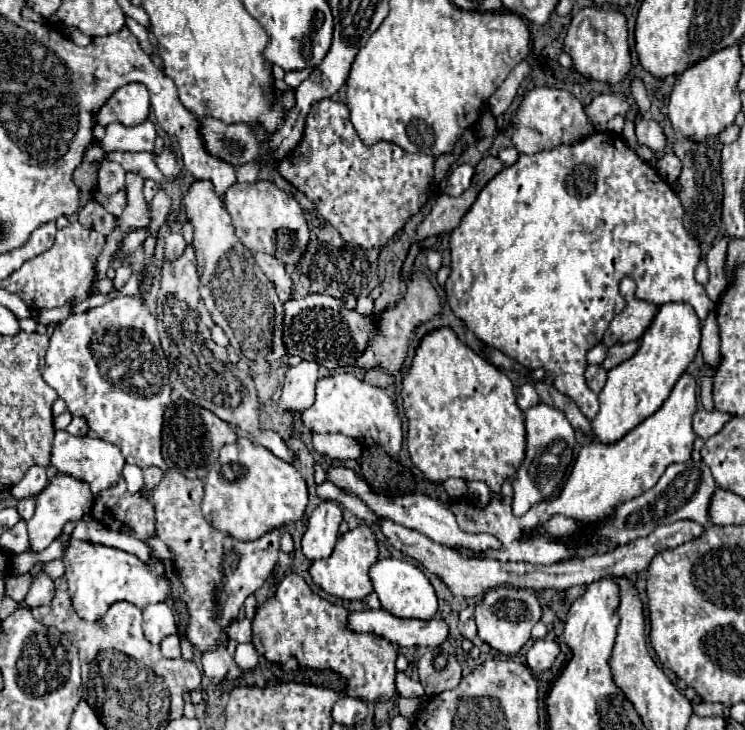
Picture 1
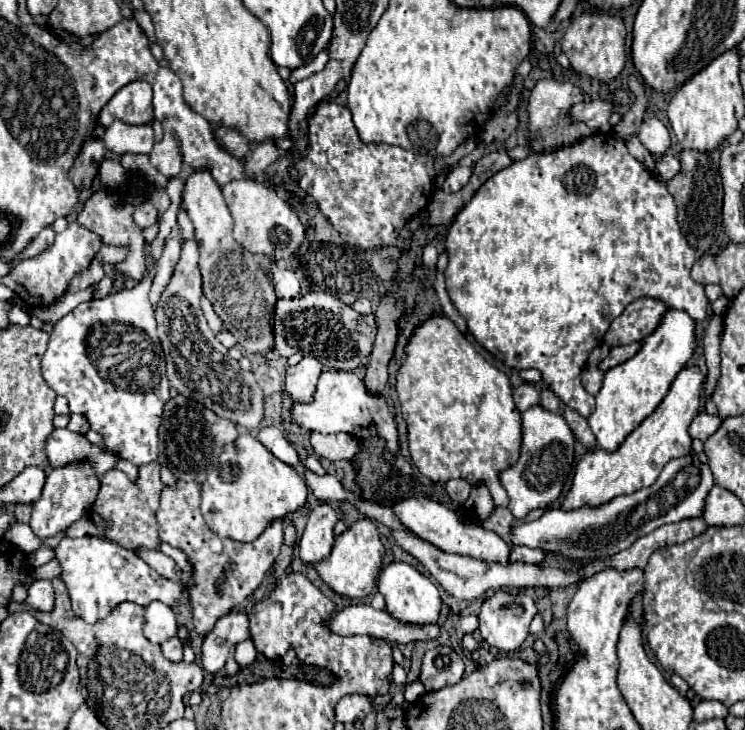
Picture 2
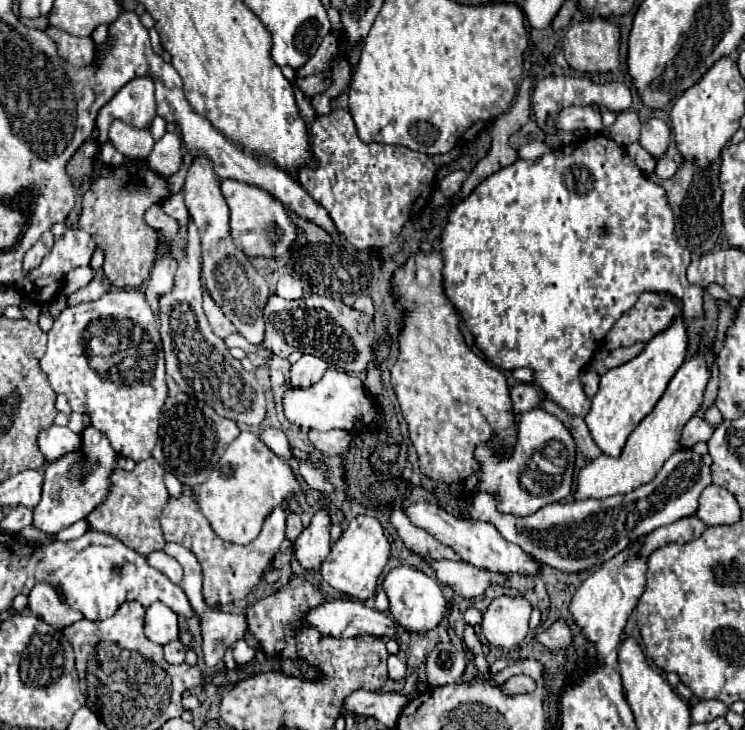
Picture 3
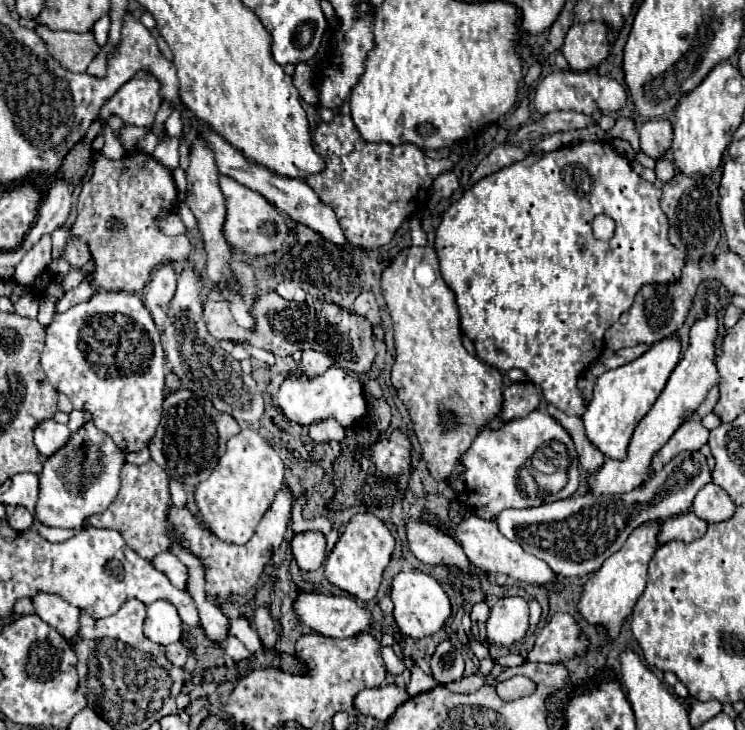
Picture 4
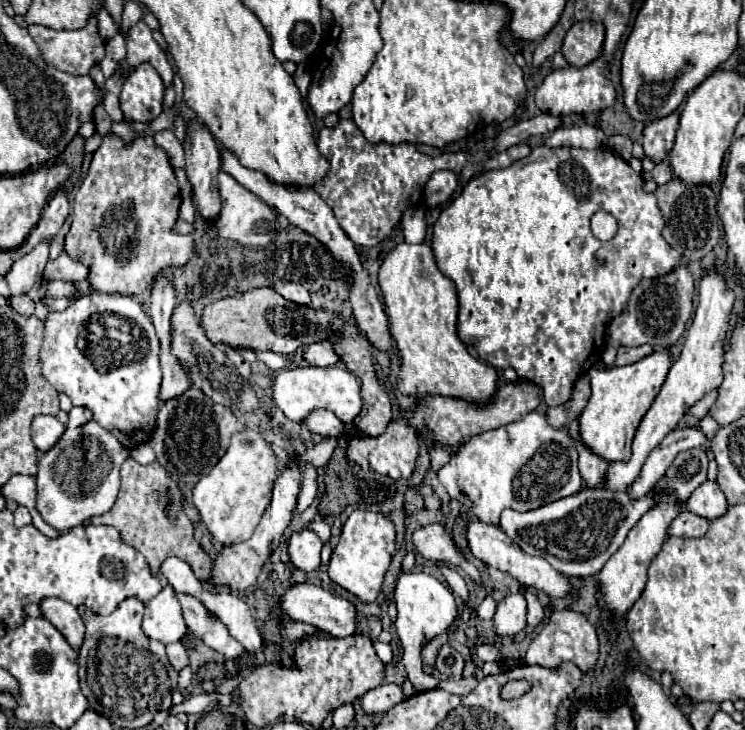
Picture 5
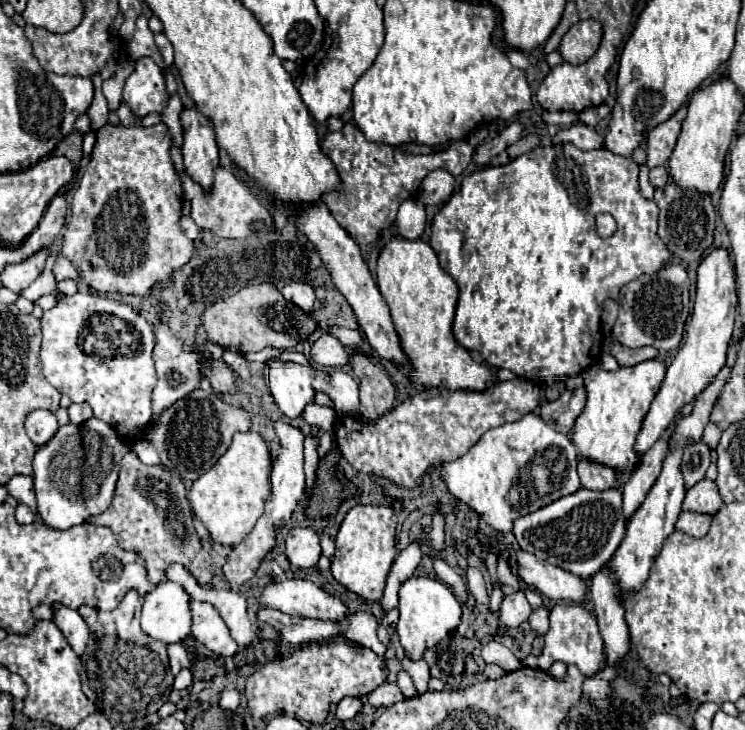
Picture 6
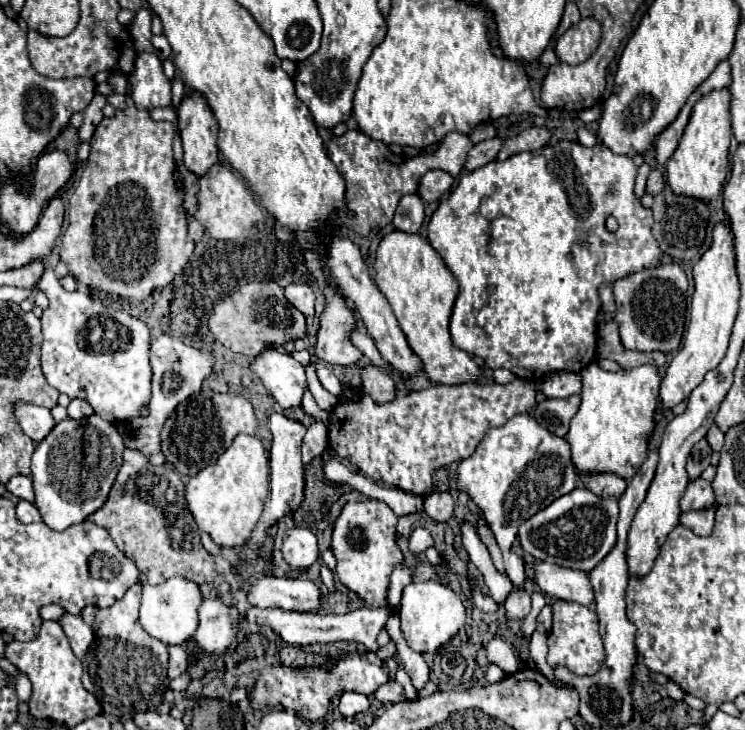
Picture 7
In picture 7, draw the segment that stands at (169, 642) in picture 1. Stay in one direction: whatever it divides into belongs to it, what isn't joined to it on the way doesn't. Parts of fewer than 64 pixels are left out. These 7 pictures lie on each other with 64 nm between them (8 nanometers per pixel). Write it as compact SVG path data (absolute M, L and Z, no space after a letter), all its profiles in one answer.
M168 646L168 652L170 652L168 676L170 676L170 678L176 678L176 676L180 676L182 672L186 672L186 668L188 668L188 658L186 658L186 652L184 652L182 646Z

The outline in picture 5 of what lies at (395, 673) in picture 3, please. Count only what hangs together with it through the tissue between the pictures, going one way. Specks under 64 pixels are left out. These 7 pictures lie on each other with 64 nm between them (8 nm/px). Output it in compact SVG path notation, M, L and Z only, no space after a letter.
M374 642L374 648L376 648L376 654L380 656L380 660L384 662L384 664L392 664L394 662L394 654L392 654L392 648L390 648L390 644L382 644L382 642Z

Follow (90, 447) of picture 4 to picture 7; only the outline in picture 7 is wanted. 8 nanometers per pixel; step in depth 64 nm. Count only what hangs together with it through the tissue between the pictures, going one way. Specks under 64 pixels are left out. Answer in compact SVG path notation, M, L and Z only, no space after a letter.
M96 414L84 420L58 422L32 454L36 506L42 520L52 530L66 530L68 526L80 524L90 514L100 510L108 500L124 450L126 444L116 426Z

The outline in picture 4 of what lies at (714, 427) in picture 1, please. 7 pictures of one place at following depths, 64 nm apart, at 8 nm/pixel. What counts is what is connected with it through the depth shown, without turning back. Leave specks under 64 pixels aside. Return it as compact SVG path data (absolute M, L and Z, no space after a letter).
M688 420L684 422L676 434L668 440L668 444L660 450L660 454L656 454L656 458L652 460L652 470L660 470L660 466L664 466L668 460L672 460L676 454L680 454L682 450L698 450L702 444L706 444L710 438L710 432L702 426L700 420Z

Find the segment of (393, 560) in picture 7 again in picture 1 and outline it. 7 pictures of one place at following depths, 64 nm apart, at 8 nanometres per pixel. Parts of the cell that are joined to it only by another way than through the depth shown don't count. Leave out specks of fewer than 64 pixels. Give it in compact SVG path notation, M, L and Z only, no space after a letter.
M358 526L338 538L336 548L330 558L312 560L308 572L314 584L320 586L326 594L332 594L344 600L364 600L374 590L368 578L368 566L372 566L372 562L376 560L378 560L378 546L376 546L374 532L368 526Z

